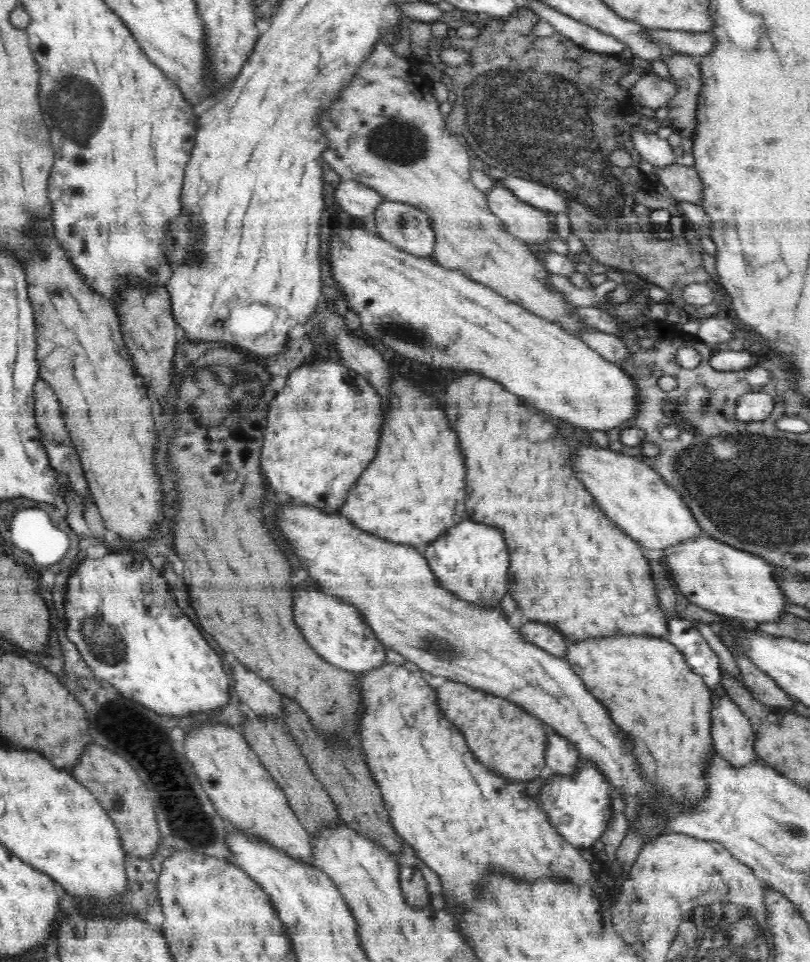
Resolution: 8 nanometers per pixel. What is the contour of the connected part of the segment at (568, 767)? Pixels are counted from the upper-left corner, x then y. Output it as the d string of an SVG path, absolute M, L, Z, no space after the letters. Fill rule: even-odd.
M549 728L548 749L545 754L545 771L543 775L572 776L579 771L580 754L575 744L563 738Z

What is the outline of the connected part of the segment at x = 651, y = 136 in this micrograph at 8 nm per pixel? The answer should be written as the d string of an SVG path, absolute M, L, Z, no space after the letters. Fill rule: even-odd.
M639 124L634 126L630 134L632 144L638 150L641 158L648 160L653 168L666 168L676 163L674 150L667 140L659 138L654 133L645 131Z

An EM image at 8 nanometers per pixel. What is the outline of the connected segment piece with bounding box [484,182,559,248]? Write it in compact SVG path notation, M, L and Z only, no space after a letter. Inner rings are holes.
M495 183L488 192L484 192L488 199L490 210L502 222L506 222L506 230L516 238L527 244L542 244L548 246L558 236L550 230L550 218L536 207L519 201L501 183Z

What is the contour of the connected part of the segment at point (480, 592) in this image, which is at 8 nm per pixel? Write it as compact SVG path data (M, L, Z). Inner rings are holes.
M462 520L452 530L434 539L423 548L429 567L438 582L446 590L454 591L457 597L467 602L482 605L500 605L508 588L508 546L498 528Z

